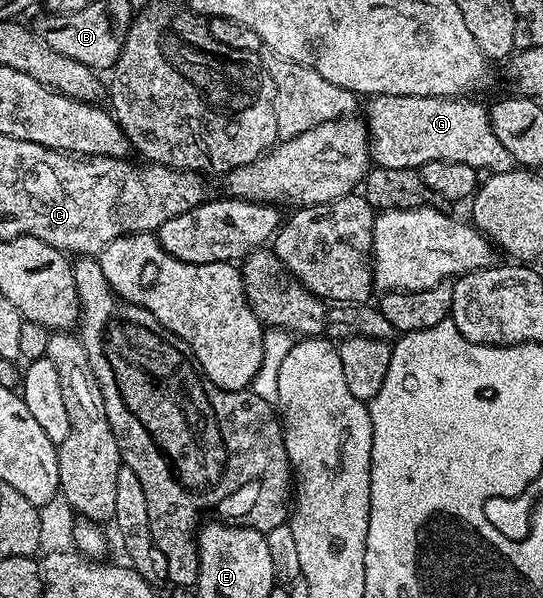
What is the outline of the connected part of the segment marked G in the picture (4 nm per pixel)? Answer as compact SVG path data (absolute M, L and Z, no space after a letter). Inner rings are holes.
M378 94L367 99L366 149L371 161L382 168L414 170L431 162L470 164L477 172L501 174L513 169L510 152L494 136L488 110L459 97L423 98Z

